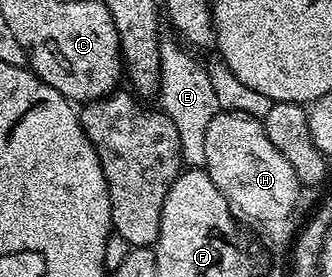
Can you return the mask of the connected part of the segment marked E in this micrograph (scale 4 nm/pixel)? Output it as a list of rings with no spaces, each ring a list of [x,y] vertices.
[[[167,37],[160,40],[159,58],[159,101],[160,110],[169,115],[180,136],[182,155],[180,160],[188,168],[202,168],[205,161],[205,133],[209,123],[221,110],[214,94],[213,85],[209,80],[206,66],[189,53],[182,44],[177,45]]]

